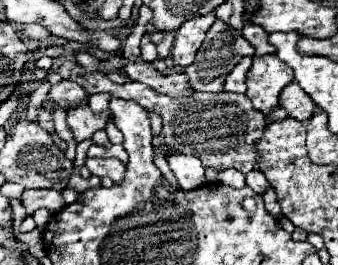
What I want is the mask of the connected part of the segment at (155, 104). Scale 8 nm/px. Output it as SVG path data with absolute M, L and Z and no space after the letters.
M64 62L58 68L58 74L66 80L72 80L80 84L88 94L100 94L108 92L116 98L132 100L148 110L154 110L160 114L164 122L164 140L168 146L178 148L182 154L192 154L202 160L204 166L212 166L216 170L222 168L238 168L240 172L250 172L256 166L256 160L260 158L260 152L256 150L256 140L260 140L264 128L266 128L266 116L252 106L246 94L232 94L232 92L192 92L190 96L168 96L160 94L158 90L142 84L142 82L126 82L126 84L114 84L106 78L102 72L86 72L76 62Z

